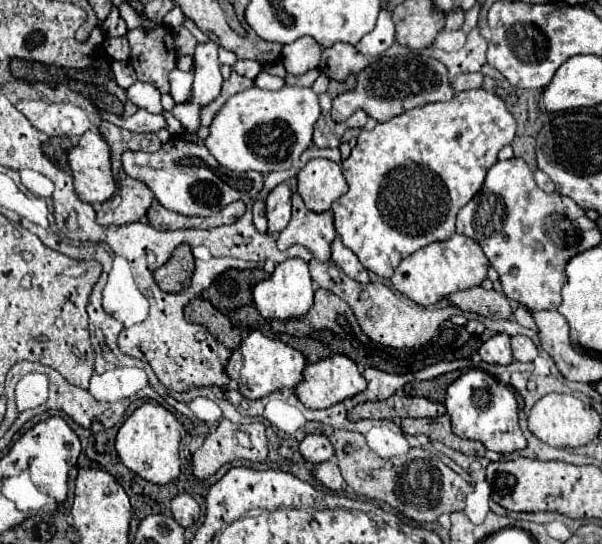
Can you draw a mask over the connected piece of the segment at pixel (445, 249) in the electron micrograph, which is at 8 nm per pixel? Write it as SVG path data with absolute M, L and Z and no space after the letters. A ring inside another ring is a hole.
M454 234L444 242L428 244L426 248L420 248L418 252L404 258L390 280L392 286L412 302L420 306L432 306L456 290L468 290L482 284L482 280L488 276L488 268L490 262L480 250L480 244L468 236Z

